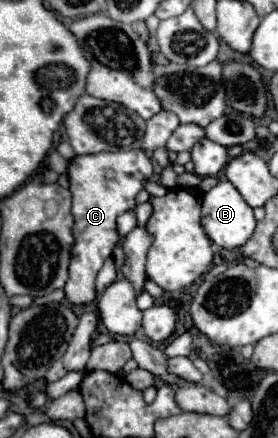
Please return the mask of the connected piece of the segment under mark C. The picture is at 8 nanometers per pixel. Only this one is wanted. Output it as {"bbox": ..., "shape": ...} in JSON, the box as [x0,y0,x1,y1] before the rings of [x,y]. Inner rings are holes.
{"bbox":[65,150,153,304],"shape":[[[119,150],[119,152],[99,152],[99,154],[83,154],[83,156],[75,156],[69,162],[67,168],[69,174],[69,190],[73,194],[73,236],[75,236],[75,244],[71,250],[71,264],[69,264],[69,280],[65,284],[65,294],[69,298],[71,304],[89,304],[91,300],[95,300],[93,296],[93,284],[95,284],[95,276],[97,272],[103,268],[105,260],[111,258],[113,248],[119,244],[119,232],[117,232],[117,218],[123,212],[135,210],[137,202],[137,194],[139,190],[145,188],[145,182],[153,176],[153,166],[151,160],[145,156],[143,150]],[[107,170],[113,170],[115,176],[107,178]]]}

